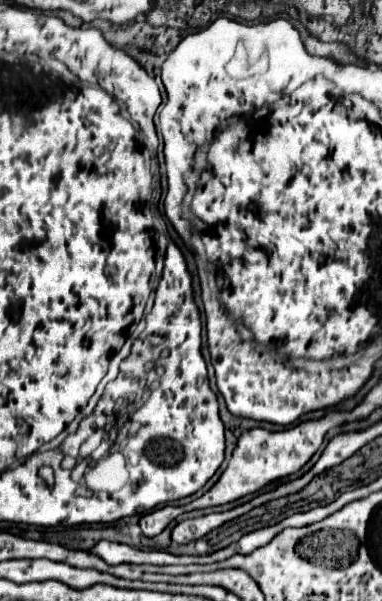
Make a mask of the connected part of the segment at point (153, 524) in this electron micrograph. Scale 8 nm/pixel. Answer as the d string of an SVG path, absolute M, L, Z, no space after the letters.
M164 506L154 512L148 512L140 518L140 528L144 536L158 536L182 510L178 506Z

